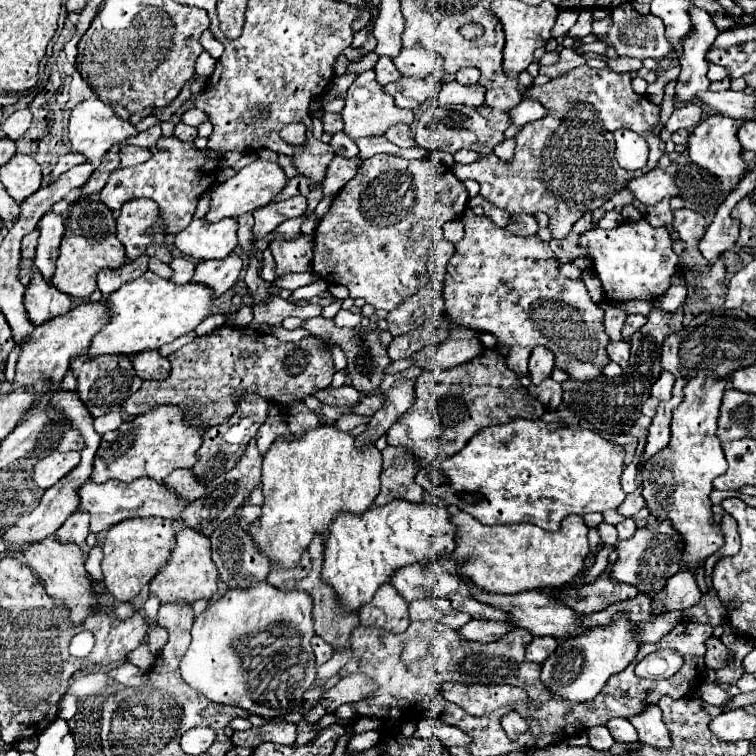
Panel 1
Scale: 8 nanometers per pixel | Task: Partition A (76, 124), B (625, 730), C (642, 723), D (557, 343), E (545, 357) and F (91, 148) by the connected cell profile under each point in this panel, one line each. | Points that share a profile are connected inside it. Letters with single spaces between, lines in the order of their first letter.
A F
B
C
D
E

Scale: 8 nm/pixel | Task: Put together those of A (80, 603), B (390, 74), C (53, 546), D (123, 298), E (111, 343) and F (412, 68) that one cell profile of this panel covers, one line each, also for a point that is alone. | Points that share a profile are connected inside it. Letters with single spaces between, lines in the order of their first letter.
A C
B
D E
F

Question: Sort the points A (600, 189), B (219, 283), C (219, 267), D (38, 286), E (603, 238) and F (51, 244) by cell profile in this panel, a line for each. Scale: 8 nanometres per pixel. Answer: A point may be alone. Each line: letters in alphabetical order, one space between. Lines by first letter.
A
B C
D
E
F

